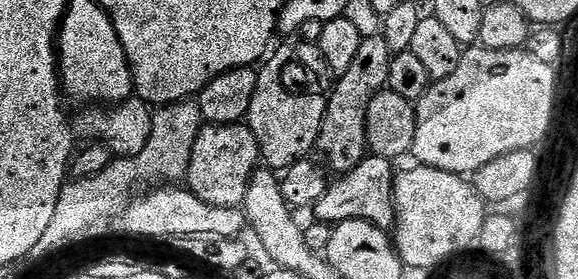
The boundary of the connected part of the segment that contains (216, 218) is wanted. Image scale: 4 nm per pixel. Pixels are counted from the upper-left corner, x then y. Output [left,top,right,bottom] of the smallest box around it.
[127,186,247,240]

